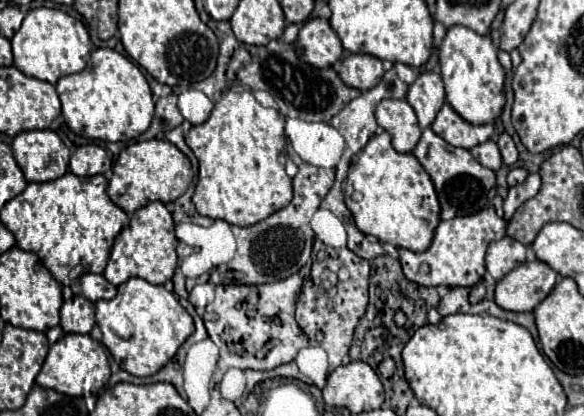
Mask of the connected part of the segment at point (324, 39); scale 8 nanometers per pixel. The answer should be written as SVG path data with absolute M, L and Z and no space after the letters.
M325 18L307 20L299 30L295 46L303 52L301 58L315 68L333 66L343 56L341 40Z

